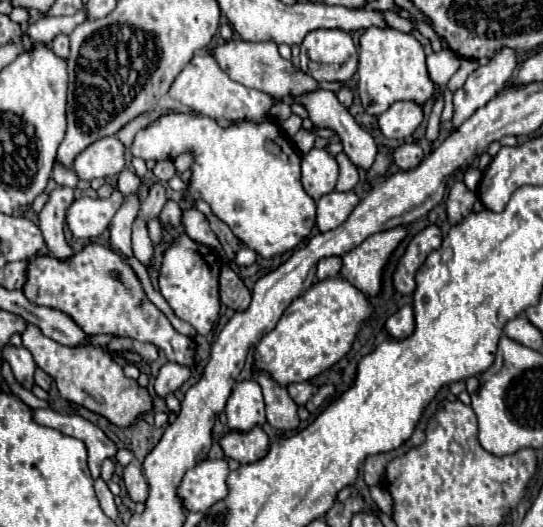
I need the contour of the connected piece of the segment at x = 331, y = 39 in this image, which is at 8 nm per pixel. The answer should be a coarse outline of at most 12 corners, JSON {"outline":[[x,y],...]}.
{"outline":[[312,30],[300,70],[318,82],[348,82],[358,50],[344,30]]}

